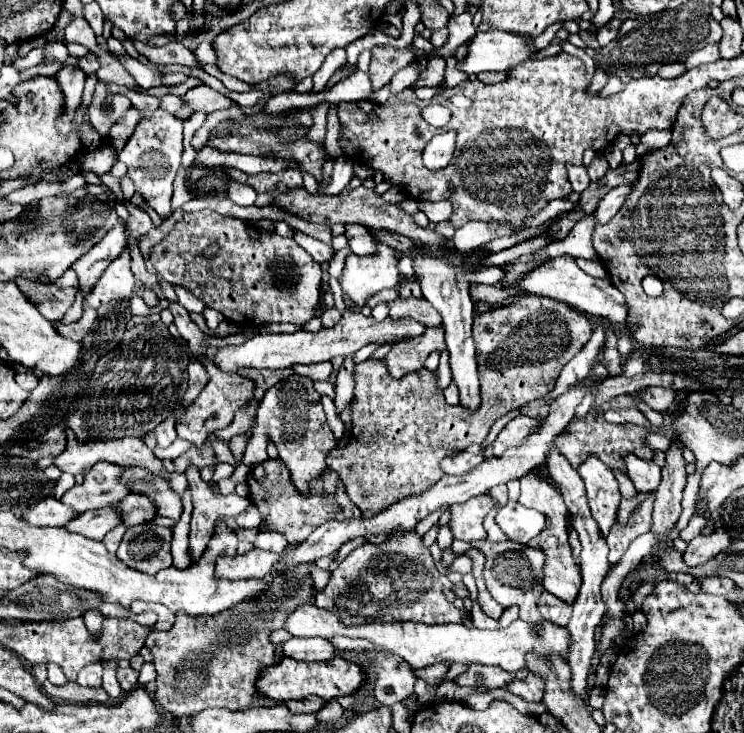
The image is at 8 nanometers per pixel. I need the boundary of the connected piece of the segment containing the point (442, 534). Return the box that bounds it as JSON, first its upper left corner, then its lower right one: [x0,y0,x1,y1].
[437,524,454,550]

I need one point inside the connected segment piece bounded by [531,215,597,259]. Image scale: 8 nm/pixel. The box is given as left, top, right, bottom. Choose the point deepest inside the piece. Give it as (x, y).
(578, 243)

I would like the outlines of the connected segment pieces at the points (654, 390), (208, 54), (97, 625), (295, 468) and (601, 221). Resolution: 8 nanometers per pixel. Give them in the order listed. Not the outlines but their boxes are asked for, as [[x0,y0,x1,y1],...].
[[637,387,677,415],[193,42,217,65],[83,609,105,633],[249,377,337,493],[593,185,631,227]]

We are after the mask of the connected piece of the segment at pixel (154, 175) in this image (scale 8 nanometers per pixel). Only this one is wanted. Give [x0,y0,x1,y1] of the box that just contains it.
[119,109,183,219]

